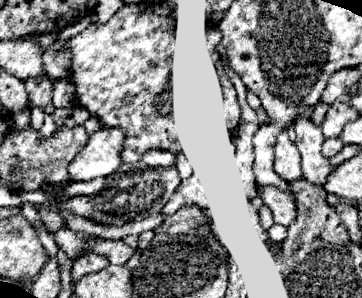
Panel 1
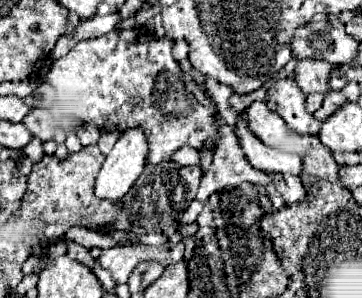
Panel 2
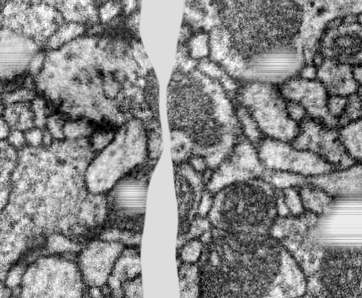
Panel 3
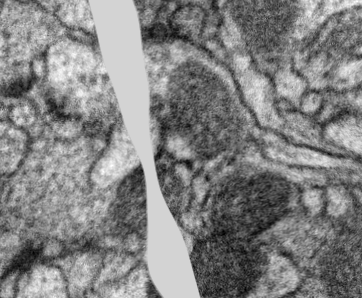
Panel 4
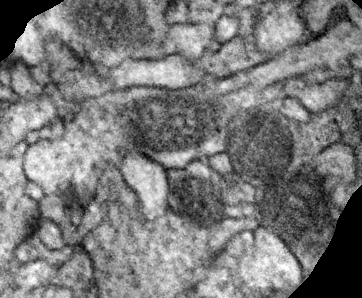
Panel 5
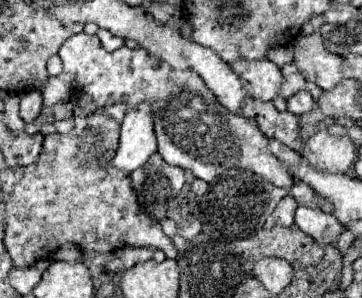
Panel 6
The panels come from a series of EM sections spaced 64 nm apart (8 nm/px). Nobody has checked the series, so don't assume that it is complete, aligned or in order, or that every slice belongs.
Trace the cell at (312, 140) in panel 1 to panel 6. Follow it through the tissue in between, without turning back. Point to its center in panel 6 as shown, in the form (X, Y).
(261, 79)

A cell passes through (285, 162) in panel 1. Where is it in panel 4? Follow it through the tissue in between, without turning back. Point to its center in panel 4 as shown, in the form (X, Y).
(258, 91)

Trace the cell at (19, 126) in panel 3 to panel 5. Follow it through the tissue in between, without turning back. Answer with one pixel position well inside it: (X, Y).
(48, 231)

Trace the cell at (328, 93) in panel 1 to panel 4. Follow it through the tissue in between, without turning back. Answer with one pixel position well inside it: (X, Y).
(360, 38)

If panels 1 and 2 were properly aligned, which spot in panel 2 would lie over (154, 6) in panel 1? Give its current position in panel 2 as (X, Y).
(114, 19)

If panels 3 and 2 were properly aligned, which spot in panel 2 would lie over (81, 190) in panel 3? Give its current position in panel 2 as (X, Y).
(95, 191)

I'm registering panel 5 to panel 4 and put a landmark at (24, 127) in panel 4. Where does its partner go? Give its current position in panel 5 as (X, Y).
(66, 244)

